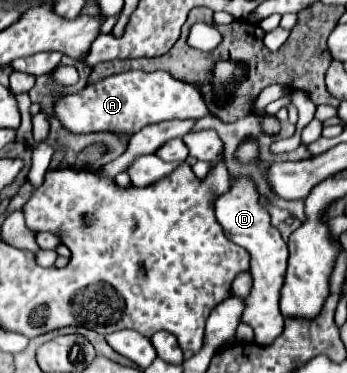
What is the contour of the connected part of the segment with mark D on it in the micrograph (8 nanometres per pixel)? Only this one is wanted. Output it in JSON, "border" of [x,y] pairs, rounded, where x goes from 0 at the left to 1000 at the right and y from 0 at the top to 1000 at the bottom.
{"border":[[[700,477],[700,483],[671,483],[671,499],[660,515],[625,525],[614,536],[620,558],[620,584],[643,606],[648,633],[700,660],[723,681],[723,740],[729,740],[729,772],[723,788],[706,799],[706,831],[695,863],[718,869],[735,885],[735,917],[752,928],[775,928],[798,901],[816,890],[816,847],[804,836],[804,799],[810,799],[810,772],[821,756],[821,729],[827,729],[827,654],[816,649],[804,617],[775,601],[775,574],[769,563],[746,547],[746,520],[735,499]]]}

